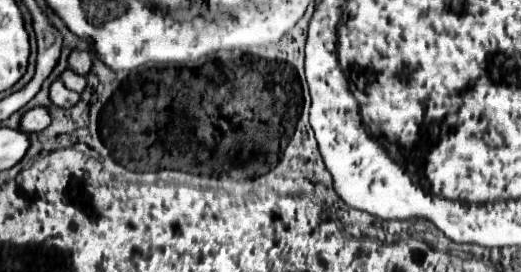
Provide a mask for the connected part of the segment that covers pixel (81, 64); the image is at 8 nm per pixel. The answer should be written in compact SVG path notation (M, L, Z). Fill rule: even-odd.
M73 51L69 57L69 67L79 75L87 75L89 69L93 67L93 57L95 57L93 51Z

